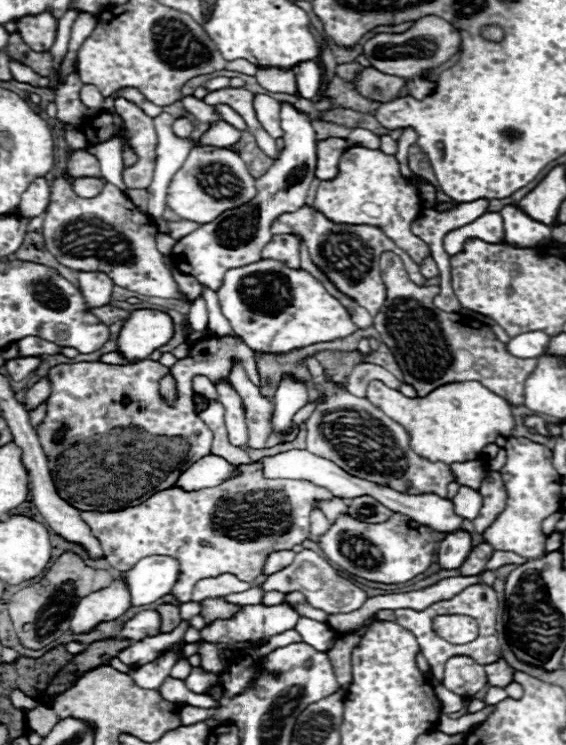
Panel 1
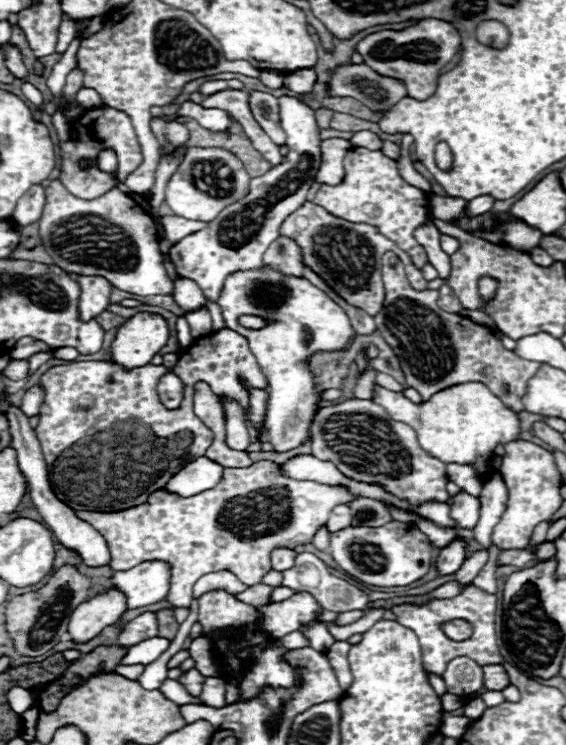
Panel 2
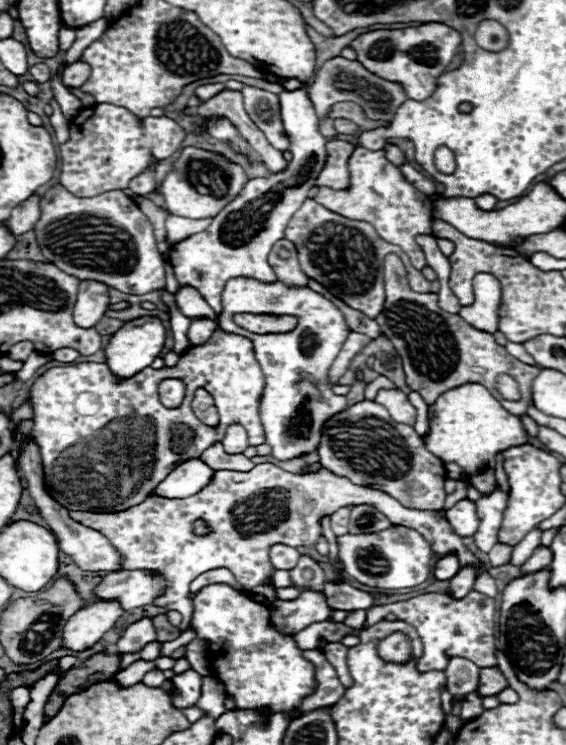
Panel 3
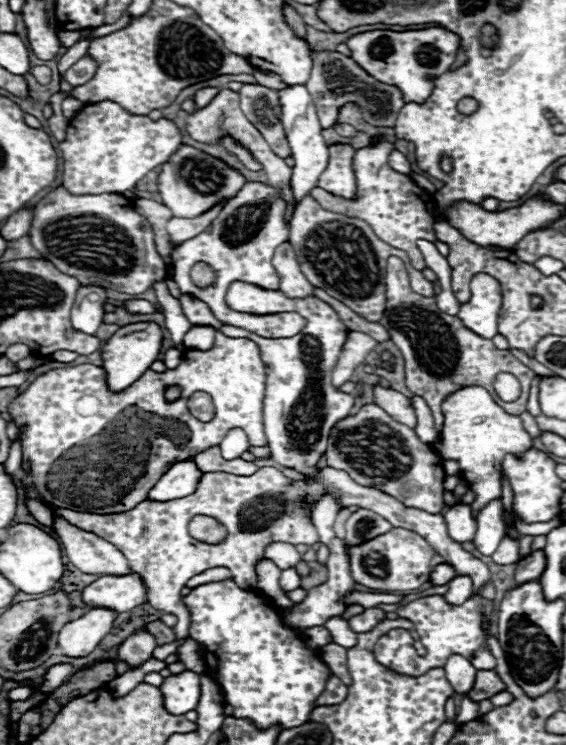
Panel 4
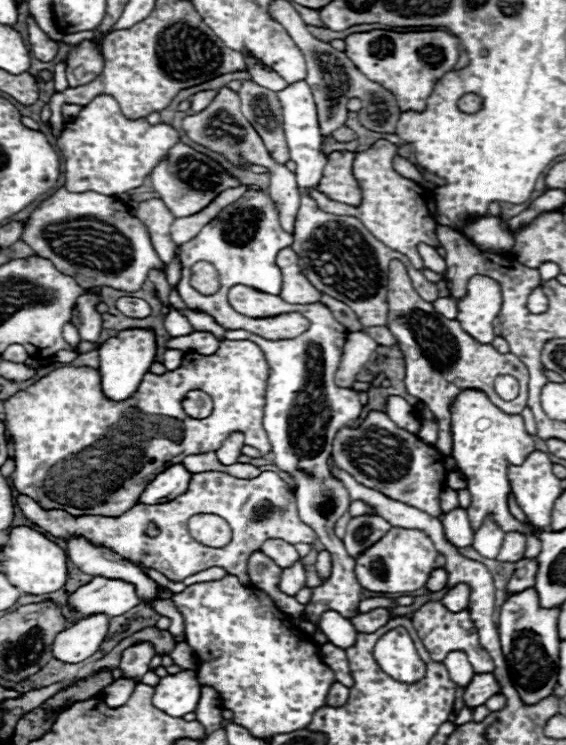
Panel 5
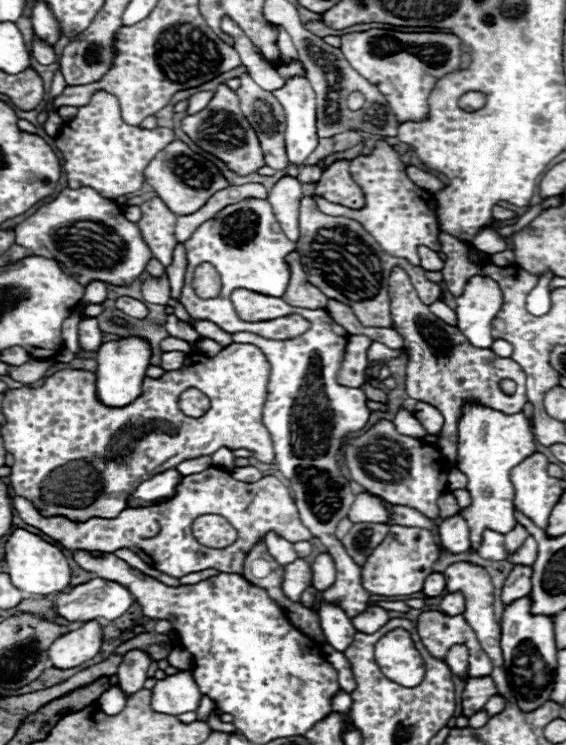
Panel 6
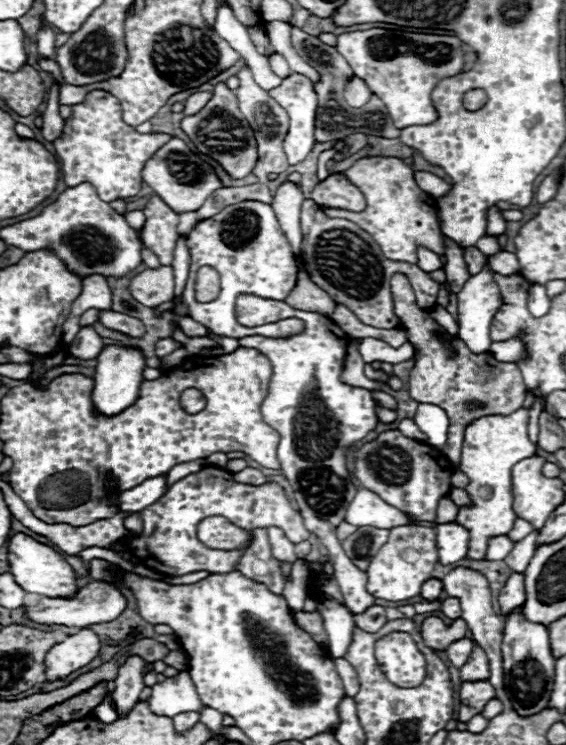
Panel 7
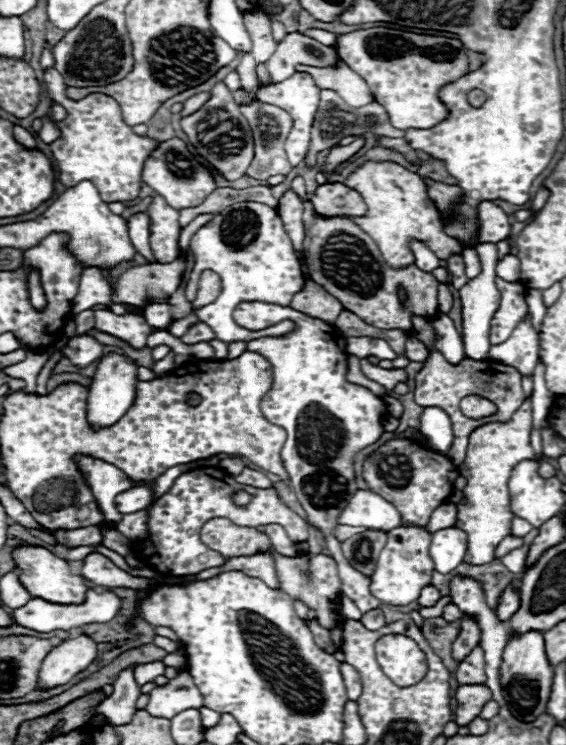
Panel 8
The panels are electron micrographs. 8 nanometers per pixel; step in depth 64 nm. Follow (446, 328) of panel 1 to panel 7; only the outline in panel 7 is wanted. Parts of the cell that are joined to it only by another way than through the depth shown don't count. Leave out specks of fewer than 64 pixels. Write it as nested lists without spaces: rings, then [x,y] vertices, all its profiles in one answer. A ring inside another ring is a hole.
[[[404,276],[392,278],[392,294],[394,294],[394,304],[396,304],[396,314],[404,322],[404,332],[408,334],[408,340],[416,346],[416,366],[410,372],[410,396],[420,404],[436,404],[442,410],[446,410],[450,428],[448,428],[448,442],[442,448],[442,452],[446,458],[450,458],[452,464],[458,464],[460,454],[462,454],[464,430],[472,420],[480,416],[488,416],[488,412],[508,416],[516,412],[518,408],[522,408],[526,386],[524,386],[520,368],[510,362],[498,362],[488,352],[472,354],[466,350],[460,338],[454,342],[456,354],[450,356],[448,336],[444,334],[444,330],[440,330],[440,326],[436,326],[436,322],[432,320],[428,312],[416,306],[414,292],[408,280],[404,280]],[[470,400],[484,402],[486,408],[470,410],[466,406]]]

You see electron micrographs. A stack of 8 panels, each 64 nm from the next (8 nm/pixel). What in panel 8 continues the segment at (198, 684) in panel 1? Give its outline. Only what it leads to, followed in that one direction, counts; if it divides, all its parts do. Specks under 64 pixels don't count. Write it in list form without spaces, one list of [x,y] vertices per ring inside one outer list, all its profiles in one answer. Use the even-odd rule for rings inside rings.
[[[184,672],[184,674],[178,674],[174,680],[170,680],[166,686],[156,686],[150,692],[146,712],[152,716],[170,720],[182,710],[200,708],[200,706],[202,706],[202,694],[192,682],[192,676]]]

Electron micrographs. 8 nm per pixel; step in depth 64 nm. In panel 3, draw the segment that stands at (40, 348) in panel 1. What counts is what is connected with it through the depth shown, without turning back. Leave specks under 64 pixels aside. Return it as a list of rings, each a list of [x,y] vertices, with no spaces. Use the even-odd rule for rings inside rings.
[[[18,342],[16,346],[12,346],[12,348],[8,350],[6,356],[12,358],[12,360],[20,360],[20,362],[24,362],[32,352],[34,352],[32,342]]]

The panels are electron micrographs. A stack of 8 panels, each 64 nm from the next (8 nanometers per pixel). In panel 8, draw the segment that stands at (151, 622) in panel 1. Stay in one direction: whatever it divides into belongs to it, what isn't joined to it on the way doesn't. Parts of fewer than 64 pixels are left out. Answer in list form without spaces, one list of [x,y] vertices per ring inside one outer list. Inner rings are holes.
[[[134,668],[122,670],[114,682],[114,692],[96,706],[96,714],[102,714],[110,726],[124,726],[136,712],[138,696],[140,686],[134,682]]]

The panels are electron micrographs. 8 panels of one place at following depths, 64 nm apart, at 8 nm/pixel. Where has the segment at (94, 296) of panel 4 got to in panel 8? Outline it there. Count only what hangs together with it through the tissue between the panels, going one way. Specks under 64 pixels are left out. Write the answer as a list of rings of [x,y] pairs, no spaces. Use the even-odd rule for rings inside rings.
[[[78,336],[78,338],[72,338],[64,348],[62,348],[62,354],[76,366],[76,368],[86,368],[90,366],[92,362],[96,362],[104,352],[102,352],[102,346],[90,338],[90,336]]]

